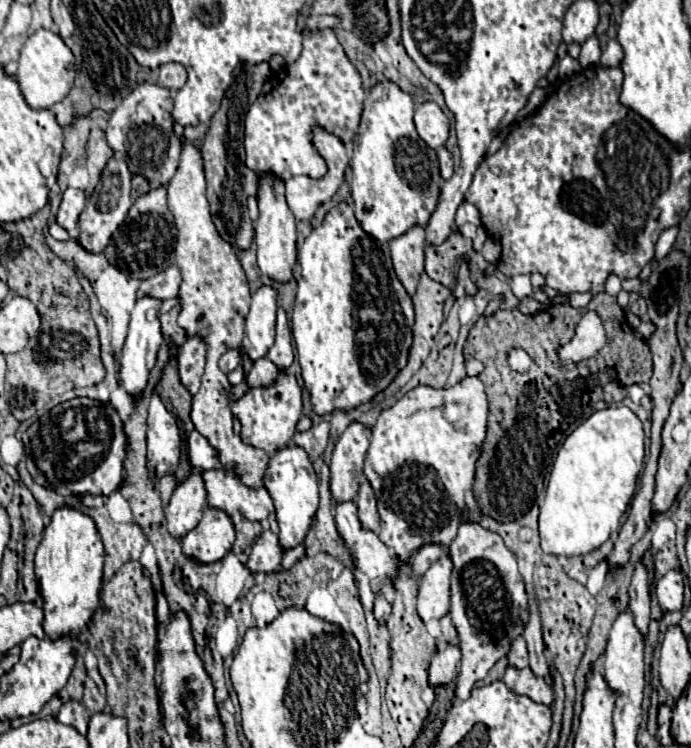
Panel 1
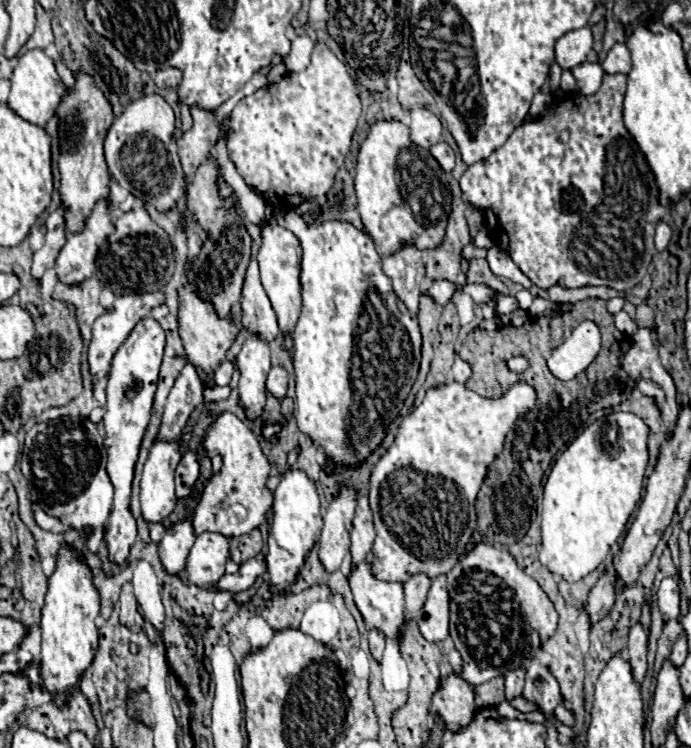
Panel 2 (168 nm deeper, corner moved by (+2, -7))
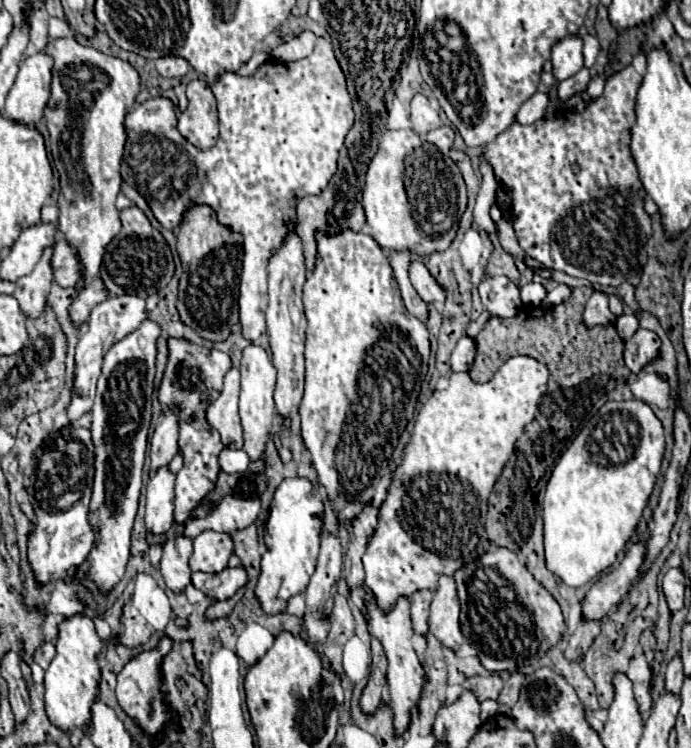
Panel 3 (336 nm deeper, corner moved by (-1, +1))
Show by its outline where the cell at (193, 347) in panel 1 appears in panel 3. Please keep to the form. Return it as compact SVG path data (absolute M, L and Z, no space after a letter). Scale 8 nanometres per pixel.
M167 409L151 439L151 471L167 465L179 451L179 409Z

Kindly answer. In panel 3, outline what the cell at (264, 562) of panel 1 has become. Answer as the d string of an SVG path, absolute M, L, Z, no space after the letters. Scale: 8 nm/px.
M227 567L221 573L193 573L191 581L203 593L223 601L233 597L247 583L247 571L243 571L243 567Z

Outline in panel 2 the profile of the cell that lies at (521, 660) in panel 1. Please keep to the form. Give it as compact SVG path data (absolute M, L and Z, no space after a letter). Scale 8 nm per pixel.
M508 671L506 675L506 701L512 701L514 697L520 697L524 689L524 671Z

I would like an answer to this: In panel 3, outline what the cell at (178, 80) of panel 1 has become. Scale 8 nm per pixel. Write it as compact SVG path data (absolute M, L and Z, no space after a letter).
M161 57L155 65L161 77L183 77L189 71L189 63L181 57Z

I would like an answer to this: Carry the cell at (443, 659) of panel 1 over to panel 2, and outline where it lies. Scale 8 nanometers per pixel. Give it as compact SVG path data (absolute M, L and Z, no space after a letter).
M452 673L432 697L430 711L442 719L448 731L460 731L474 719L474 691L464 679Z

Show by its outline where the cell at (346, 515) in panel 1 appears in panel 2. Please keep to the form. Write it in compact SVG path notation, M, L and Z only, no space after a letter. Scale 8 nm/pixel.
M368 559L356 567L350 575L350 587L354 593L354 603L358 611L364 617L366 629L378 629L384 637L390 637L394 641L400 641L402 629L404 629L404 593L400 583L384 583L378 579L372 579L372 573L368 571Z

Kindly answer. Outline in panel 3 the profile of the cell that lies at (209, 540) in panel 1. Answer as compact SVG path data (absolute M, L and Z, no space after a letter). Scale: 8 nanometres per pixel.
M203 531L193 539L193 555L189 559L191 571L219 573L227 567L233 553L233 541L227 533Z

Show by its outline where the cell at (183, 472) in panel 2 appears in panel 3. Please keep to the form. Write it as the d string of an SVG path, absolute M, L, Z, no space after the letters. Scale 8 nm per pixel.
M169 339L169 361L167 361L167 369L161 381L161 389L159 389L159 401L163 403L163 407L179 407L181 411L181 429L179 429L179 451L183 453L183 469L177 473L177 481L175 481L175 521L177 523L187 523L191 519L191 509L215 487L215 479L219 473L219 463L217 463L217 455L223 449L223 443L219 439L219 433L215 429L211 429L207 425L207 421L203 419L205 411L203 407L207 407L211 401L215 401L223 389L223 377L225 373L231 369L231 359L227 353L221 353L217 349L207 349L203 345L195 345L189 341L179 341L179 339Z

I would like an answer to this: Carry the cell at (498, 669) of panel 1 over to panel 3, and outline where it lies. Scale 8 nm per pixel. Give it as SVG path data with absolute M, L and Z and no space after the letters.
M497 673L495 675L487 675L487 677L469 677L463 683L463 687L469 689L469 691L473 691L479 701L497 699L499 691L503 689L503 679Z

